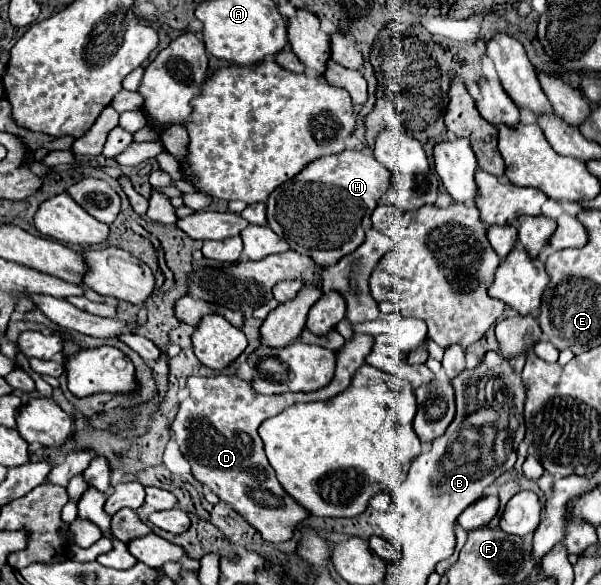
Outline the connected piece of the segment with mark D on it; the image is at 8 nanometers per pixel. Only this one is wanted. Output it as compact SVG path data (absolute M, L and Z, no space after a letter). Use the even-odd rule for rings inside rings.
M355 334L351 342L347 342L337 352L337 370L335 378L329 386L319 388L315 392L285 392L285 394L259 394L255 392L249 382L241 382L237 376L209 376L197 378L191 376L187 380L189 396L181 402L171 430L175 434L175 442L181 454L191 464L193 476L203 484L209 486L221 502L229 504L237 510L247 522L253 524L261 532L267 542L285 542L293 536L295 528L309 516L285 490L275 478L271 464L265 458L263 442L257 434L257 428L263 420L283 412L287 406L297 402L319 402L337 396L349 384L353 374L361 364L365 364L367 354L373 348L373 336Z

